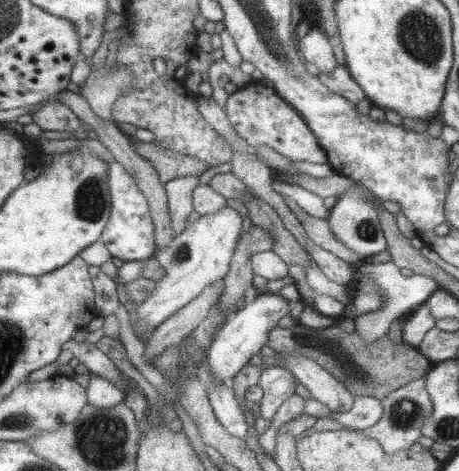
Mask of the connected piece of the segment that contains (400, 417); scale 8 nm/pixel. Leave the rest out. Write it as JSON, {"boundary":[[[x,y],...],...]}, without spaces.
{"boundary":[[[421,377],[388,393],[380,400],[384,409],[381,419],[375,425],[362,429],[361,435],[376,439],[387,455],[395,455],[410,448],[422,436],[422,425],[432,414],[433,404],[425,384],[424,377]]]}

